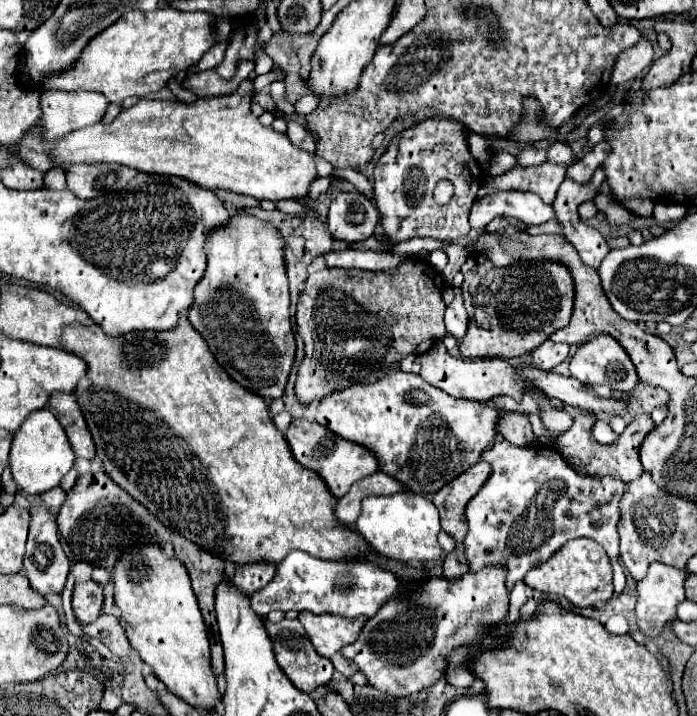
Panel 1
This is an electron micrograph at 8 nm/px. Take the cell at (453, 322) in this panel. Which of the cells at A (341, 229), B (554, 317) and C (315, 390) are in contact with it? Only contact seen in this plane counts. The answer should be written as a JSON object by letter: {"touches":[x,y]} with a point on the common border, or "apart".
{"A":"apart","B":{"touches":[466,312]},"C":{"touches":[443,319]}}

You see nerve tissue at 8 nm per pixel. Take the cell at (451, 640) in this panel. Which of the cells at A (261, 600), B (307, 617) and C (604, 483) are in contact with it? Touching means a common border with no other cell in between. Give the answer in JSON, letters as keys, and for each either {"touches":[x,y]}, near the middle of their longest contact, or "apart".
{"A":{"touches":[381,606]},"B":{"touches":[349,644]},"C":{"touches":[495,565]}}

